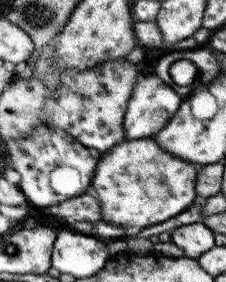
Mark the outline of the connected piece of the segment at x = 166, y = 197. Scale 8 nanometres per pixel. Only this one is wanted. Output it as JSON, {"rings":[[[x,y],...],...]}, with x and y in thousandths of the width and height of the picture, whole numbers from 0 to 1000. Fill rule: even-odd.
{"rings":[[[673,489],[549,496],[447,553],[398,681],[425,670],[434,684],[425,695],[451,734],[451,780],[527,798],[562,826],[584,826],[814,755],[863,716],[863,656],[889,596],[885,582],[735,543]],[[584,621],[593,642],[611,635],[619,656],[655,663],[584,663]]]}

